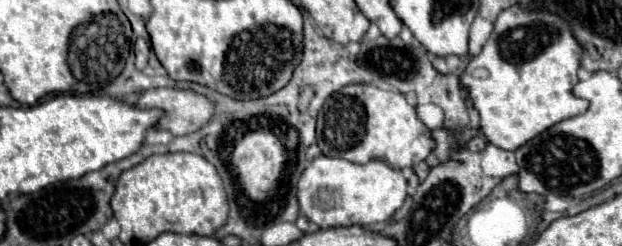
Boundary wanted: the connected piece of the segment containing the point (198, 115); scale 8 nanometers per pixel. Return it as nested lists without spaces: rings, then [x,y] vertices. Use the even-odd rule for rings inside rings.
[[[154,88],[154,90],[146,90],[140,94],[138,108],[162,108],[166,114],[162,116],[158,128],[172,132],[174,136],[182,136],[182,134],[190,134],[196,132],[198,128],[204,128],[210,118],[214,116],[214,102],[208,100],[206,96],[194,92],[194,90],[180,90],[180,88]]]

